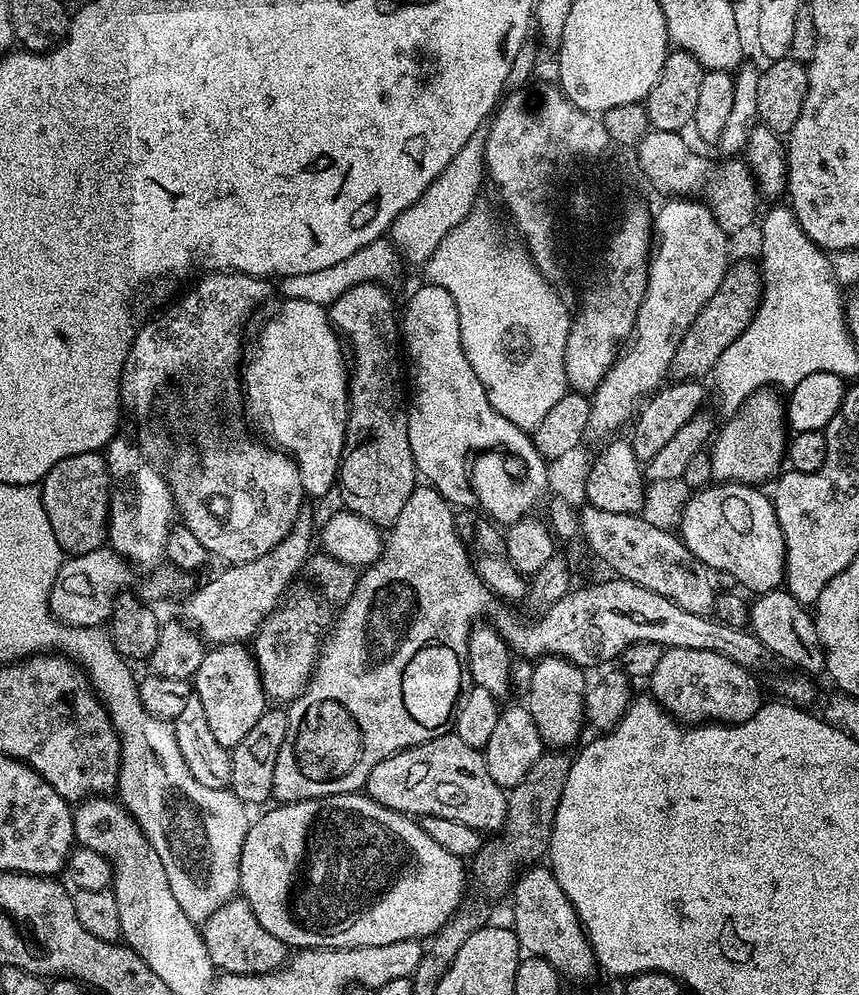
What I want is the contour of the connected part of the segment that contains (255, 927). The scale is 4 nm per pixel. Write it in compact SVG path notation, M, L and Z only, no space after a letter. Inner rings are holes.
M240 896L228 900L214 915L205 919L201 936L212 964L226 974L256 975L274 972L283 967L288 958L287 945L258 922L253 908Z

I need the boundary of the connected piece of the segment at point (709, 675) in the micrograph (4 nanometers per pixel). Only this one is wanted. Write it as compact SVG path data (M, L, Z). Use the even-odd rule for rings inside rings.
M669 648L658 658L650 677L650 695L668 711L673 721L684 726L709 722L741 724L758 711L762 703L760 688L751 671L710 650Z

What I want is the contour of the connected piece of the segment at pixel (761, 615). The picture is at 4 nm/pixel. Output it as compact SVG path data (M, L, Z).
M783 587L759 593L751 601L747 627L758 638L758 642L762 642L765 650L771 655L773 652L774 655L781 656L786 663L801 668L801 673L821 671L822 649L813 613L805 605L798 603Z

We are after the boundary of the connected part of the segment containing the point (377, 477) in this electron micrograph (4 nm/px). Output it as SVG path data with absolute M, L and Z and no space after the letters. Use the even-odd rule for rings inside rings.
M365 283L346 290L330 305L333 328L342 337L350 353L348 378L348 421L344 445L340 455L338 492L344 499L343 507L363 520L377 526L390 526L402 514L402 506L418 487L416 463L410 450L408 438L408 414L406 411L406 388L400 385L402 352L398 347L398 308L392 305L392 296L383 283Z

